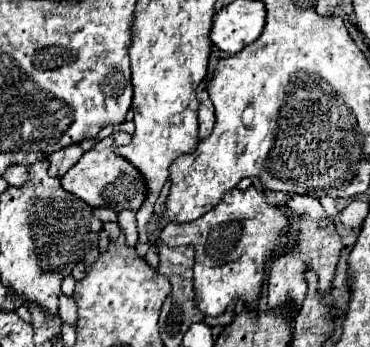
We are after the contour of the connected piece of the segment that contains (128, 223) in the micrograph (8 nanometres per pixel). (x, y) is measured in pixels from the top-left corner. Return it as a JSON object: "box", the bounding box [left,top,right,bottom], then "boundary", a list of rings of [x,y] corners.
{"box":[118,210,138,246],"boundary":[[[122,210],[118,214],[118,226],[122,230],[122,234],[126,236],[126,244],[128,246],[136,246],[138,242],[138,230],[136,230],[136,216],[132,210]]]}

